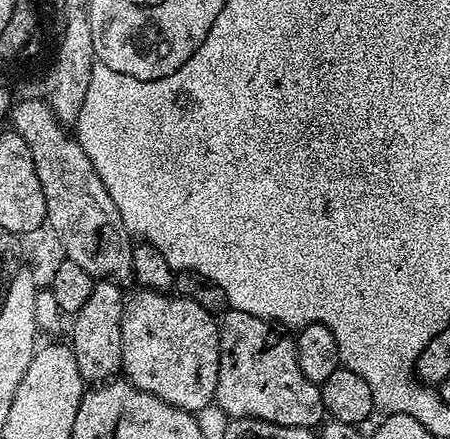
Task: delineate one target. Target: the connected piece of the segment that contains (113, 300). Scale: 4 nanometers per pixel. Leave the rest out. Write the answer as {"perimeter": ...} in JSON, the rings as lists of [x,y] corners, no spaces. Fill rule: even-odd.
{"perimeter":[[[100,279],[93,286],[93,294],[81,306],[81,310],[74,313],[71,324],[71,353],[77,358],[77,370],[84,382],[91,386],[98,386],[120,375],[123,367],[123,351],[121,350],[121,322],[125,307],[124,289],[120,285],[108,280]]]}

